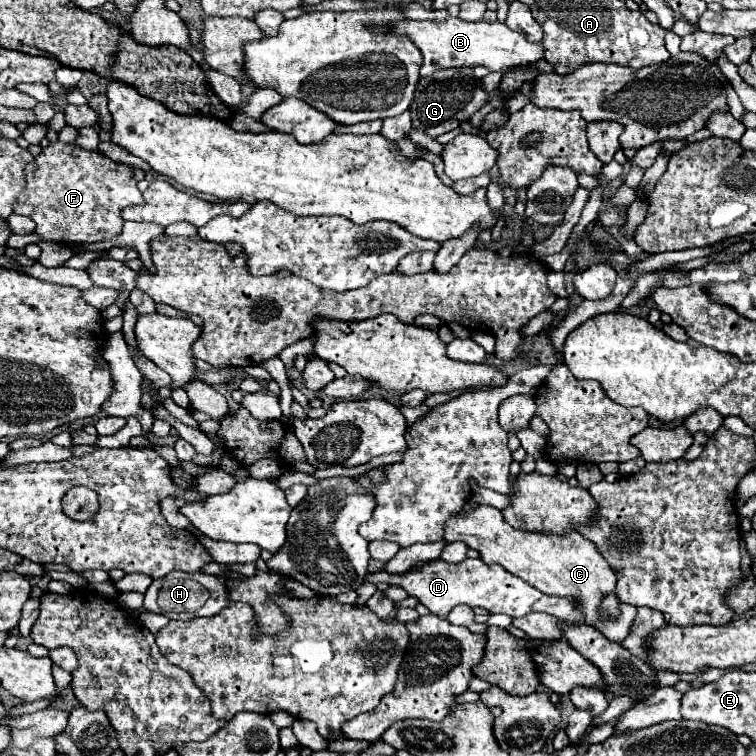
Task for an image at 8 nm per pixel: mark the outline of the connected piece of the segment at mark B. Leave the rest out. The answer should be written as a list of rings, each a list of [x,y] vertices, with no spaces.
[[[448,18],[446,22],[426,20],[404,20],[392,26],[394,34],[408,36],[422,52],[424,62],[420,66],[420,76],[432,76],[438,70],[446,68],[474,68],[486,66],[490,72],[502,72],[520,64],[534,64],[544,58],[544,44],[530,42],[526,36],[512,32],[504,22],[464,22],[460,18]]]

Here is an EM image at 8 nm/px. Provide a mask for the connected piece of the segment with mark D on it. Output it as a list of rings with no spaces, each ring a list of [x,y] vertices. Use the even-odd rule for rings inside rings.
[[[466,558],[460,564],[448,564],[444,560],[432,560],[432,564],[422,566],[420,570],[410,570],[404,576],[396,576],[396,574],[388,574],[388,572],[376,572],[376,574],[368,574],[364,582],[388,582],[388,584],[398,584],[402,586],[410,596],[418,598],[418,602],[422,602],[432,614],[446,618],[450,614],[450,610],[458,604],[468,604],[468,606],[482,607],[490,614],[508,614],[512,618],[522,618],[528,616],[532,612],[546,612],[552,614],[568,624],[582,624],[584,618],[580,614],[580,610],[576,608],[576,604],[572,602],[572,598],[560,598],[560,596],[550,596],[544,594],[540,590],[536,590],[534,586],[526,584],[524,580],[520,580],[518,576],[506,572],[504,568],[496,566],[496,564],[486,564],[484,560],[476,558]]]

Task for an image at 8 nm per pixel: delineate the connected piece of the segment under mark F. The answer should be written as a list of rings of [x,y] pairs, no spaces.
[[[52,142],[26,166],[24,174],[26,188],[14,214],[32,218],[42,240],[80,246],[114,238],[122,232],[122,210],[142,204],[142,194],[132,180],[132,166],[118,164],[100,152],[86,152],[76,144]]]

